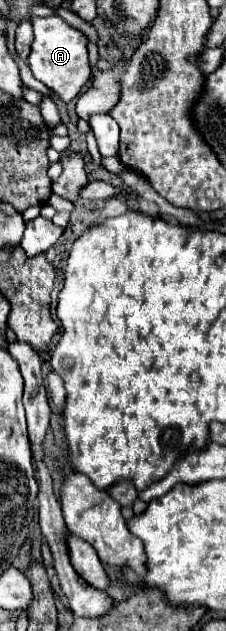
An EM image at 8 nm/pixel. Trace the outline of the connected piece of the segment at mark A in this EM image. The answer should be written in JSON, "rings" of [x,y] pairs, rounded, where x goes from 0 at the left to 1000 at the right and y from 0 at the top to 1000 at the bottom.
{"rings":[[[265,25],[142,29],[142,44],[150,44],[150,67],[124,89],[124,105],[150,124],[204,133],[221,143],[239,143],[283,162],[310,162],[407,120],[407,111],[389,101],[381,57],[354,48],[292,38]]]}

